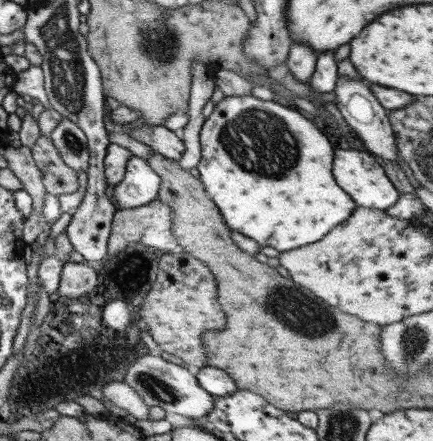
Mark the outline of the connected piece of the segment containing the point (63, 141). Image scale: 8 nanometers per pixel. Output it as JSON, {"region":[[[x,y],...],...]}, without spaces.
{"region":[[[63,117],[51,132],[51,141],[65,164],[73,170],[86,172],[90,153],[86,134],[69,118]]]}

